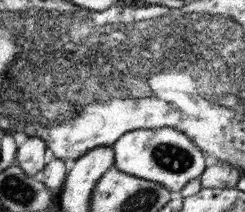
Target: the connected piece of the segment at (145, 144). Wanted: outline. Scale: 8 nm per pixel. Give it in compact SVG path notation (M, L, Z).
M169 127L131 130L123 133L110 145L117 170L123 174L157 182L177 195L191 178L197 178L205 169L207 161L201 150L179 130Z

